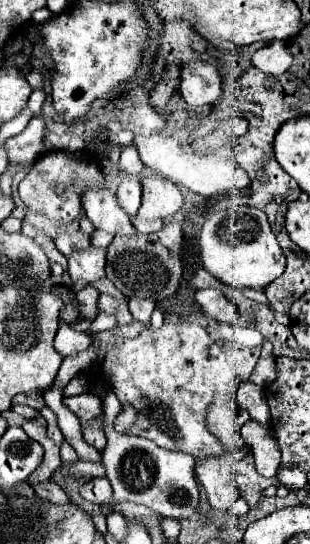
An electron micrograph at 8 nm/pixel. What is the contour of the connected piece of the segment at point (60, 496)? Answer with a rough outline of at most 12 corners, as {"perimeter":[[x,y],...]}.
{"perimeter":[[32,482],[36,496],[54,504],[70,502],[56,482]]}

